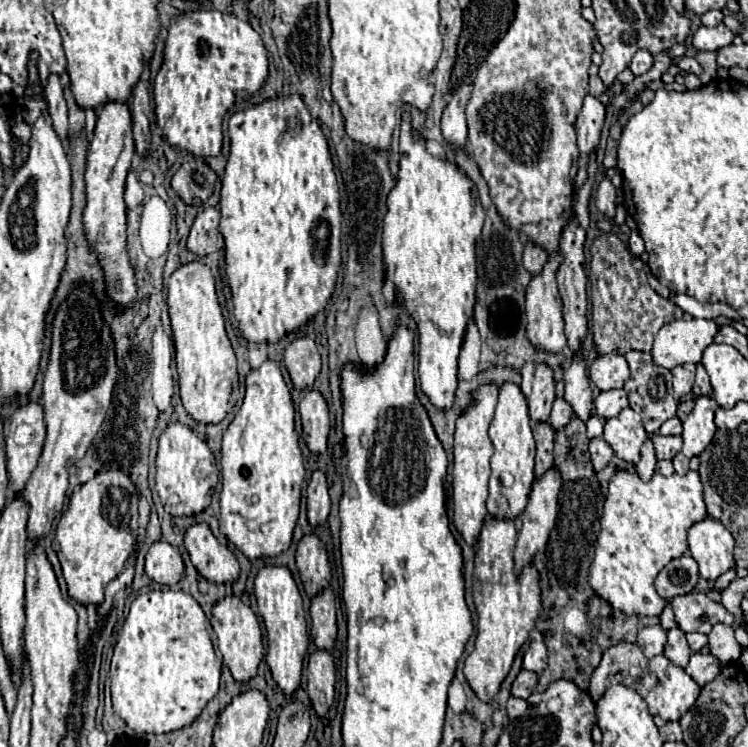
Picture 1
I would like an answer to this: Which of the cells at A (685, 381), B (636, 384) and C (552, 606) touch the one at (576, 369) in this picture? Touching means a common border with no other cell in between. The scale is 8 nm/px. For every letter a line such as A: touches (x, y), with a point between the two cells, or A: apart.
A: apart
B: apart
C: touches (579, 417)

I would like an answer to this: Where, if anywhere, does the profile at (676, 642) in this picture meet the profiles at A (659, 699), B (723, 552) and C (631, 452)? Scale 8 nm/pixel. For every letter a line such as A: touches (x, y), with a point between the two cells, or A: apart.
A: touches (673, 662)
B: apart
C: apart

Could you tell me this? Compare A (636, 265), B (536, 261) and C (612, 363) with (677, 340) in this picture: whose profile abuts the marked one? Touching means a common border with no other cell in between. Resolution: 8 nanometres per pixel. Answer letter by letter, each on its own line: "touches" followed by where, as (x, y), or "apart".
A: touches (659, 330)
B: apart
C: apart

